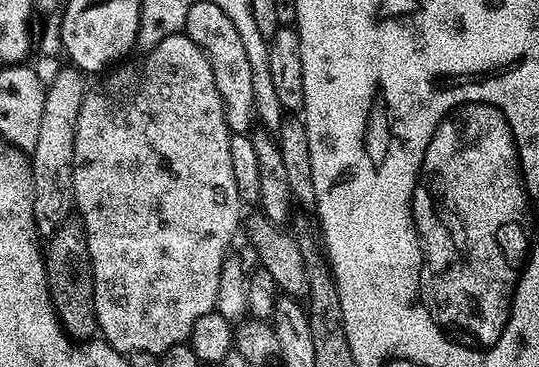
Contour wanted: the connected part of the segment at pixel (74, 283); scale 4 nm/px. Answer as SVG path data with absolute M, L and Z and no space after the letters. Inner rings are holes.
M67 216L56 227L56 231L46 238L43 266L47 268L47 290L60 328L75 343L83 343L94 338L97 326L93 267L87 246L87 232L78 216Z

